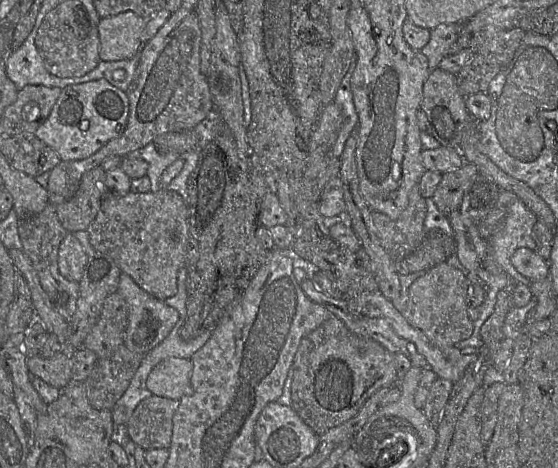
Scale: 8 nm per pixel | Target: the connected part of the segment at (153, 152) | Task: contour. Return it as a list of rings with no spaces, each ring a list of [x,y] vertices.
[[[153,142],[147,144],[143,148],[129,153],[123,158],[143,159],[148,163],[147,176],[150,179],[150,192],[159,191],[164,188],[162,184],[162,173],[174,161],[184,156],[178,153],[163,154],[158,152]]]

